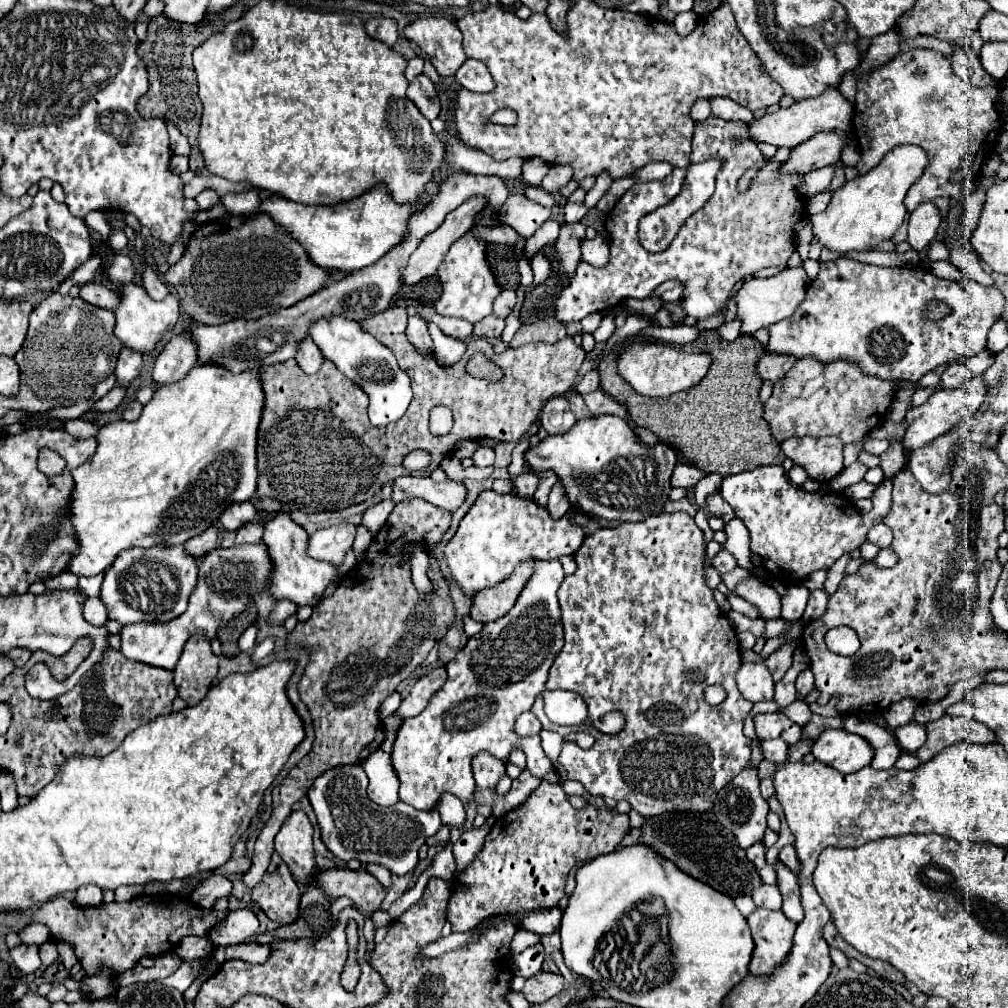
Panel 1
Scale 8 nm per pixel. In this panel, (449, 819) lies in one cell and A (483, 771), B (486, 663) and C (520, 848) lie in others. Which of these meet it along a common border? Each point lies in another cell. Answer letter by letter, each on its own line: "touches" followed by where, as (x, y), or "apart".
A: apart
B: touches (452, 795)
C: apart

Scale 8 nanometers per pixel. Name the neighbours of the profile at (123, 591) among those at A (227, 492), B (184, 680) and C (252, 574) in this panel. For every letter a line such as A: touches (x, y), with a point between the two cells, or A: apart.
A: touches (142, 547)
B: apart
C: touches (176, 616)

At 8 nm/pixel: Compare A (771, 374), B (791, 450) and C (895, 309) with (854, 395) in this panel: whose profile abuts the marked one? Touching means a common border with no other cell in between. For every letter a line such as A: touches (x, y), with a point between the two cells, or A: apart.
A: touches (785, 373)
B: touches (815, 437)
C: touches (848, 363)

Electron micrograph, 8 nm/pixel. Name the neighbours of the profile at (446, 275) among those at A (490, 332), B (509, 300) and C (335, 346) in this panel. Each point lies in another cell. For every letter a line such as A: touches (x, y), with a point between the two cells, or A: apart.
A: touches (483, 318)
B: touches (494, 300)
C: apart

